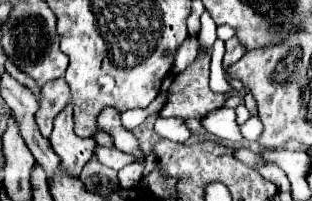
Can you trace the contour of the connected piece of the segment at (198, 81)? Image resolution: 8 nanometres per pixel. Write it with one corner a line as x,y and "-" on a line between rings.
198,53
196,61
174,77
168,89
168,103
160,111
162,117
204,117
206,113
222,107
228,95
216,95
208,87
210,55

